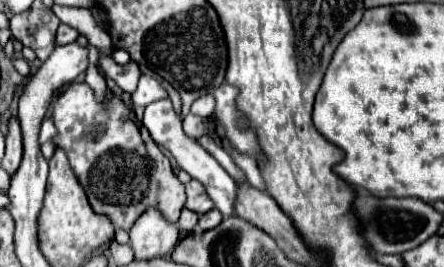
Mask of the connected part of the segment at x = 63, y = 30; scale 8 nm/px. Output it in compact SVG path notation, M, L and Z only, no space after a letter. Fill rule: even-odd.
M60 24L60 28L58 28L58 34L56 34L56 44L70 44L70 42L76 42L76 38L78 38L80 34L78 34L78 30L74 30L74 28L70 28L70 26L66 26L66 24Z

